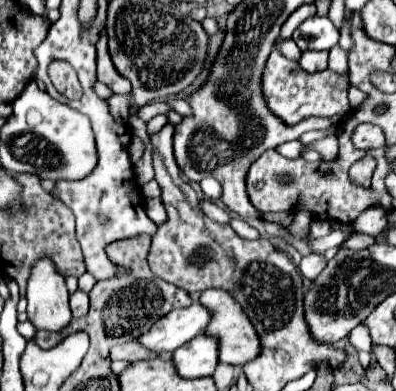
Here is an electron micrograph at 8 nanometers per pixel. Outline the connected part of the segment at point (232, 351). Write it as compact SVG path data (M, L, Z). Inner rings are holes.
M209 289L201 293L201 303L205 303L205 307L209 307L209 311L213 311L213 323L209 323L209 331L205 331L207 335L217 335L221 341L221 351L219 351L219 361L221 363L229 363L229 365L247 365L253 359L259 357L261 353L261 341L259 335L253 327L253 323L249 321L249 317L245 315L245 311L241 309L241 305L223 289Z

